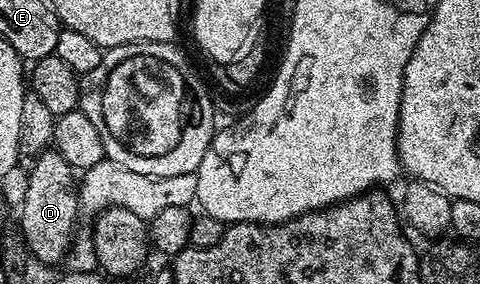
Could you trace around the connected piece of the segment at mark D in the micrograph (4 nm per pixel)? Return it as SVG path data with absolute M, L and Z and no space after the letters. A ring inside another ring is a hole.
M54 147L45 150L36 157L30 166L31 174L27 177L27 186L23 189L23 214L19 217L19 229L23 232L22 244L28 252L37 258L43 265L54 267L59 260L68 256L76 236L75 220L81 217L79 208L79 191L77 188L77 173L69 163L61 157Z

